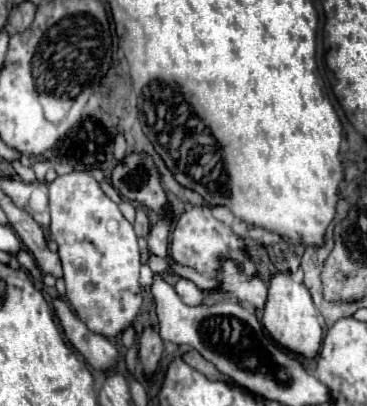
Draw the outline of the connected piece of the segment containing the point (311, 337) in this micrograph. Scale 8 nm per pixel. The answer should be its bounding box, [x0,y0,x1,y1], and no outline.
[261,273,323,357]

